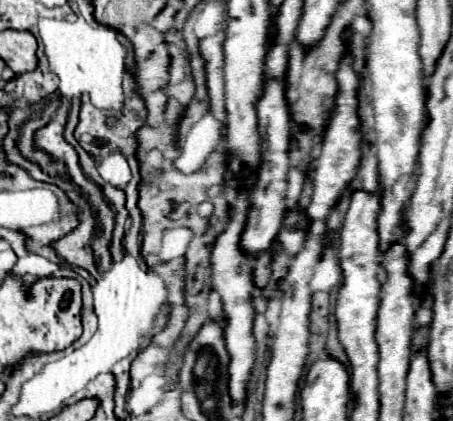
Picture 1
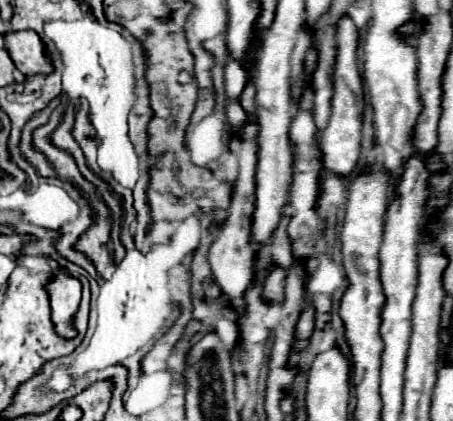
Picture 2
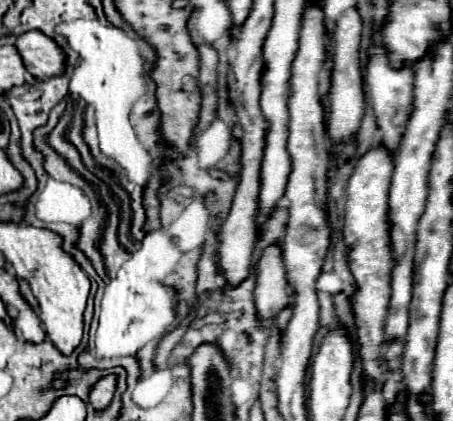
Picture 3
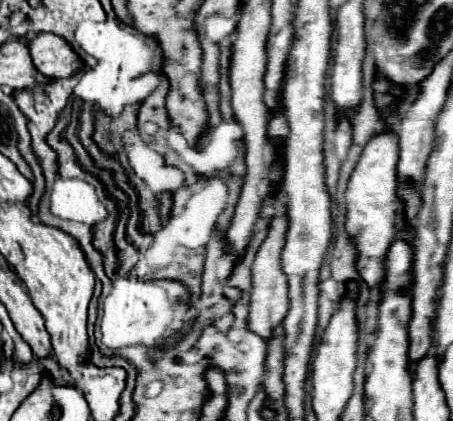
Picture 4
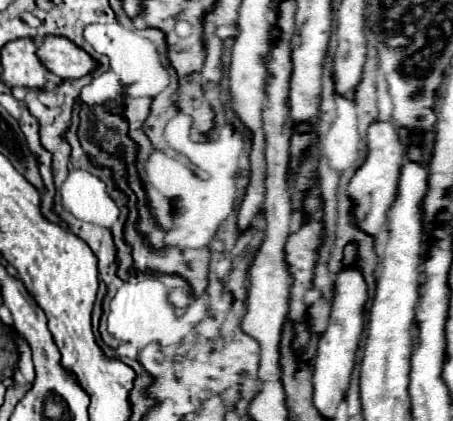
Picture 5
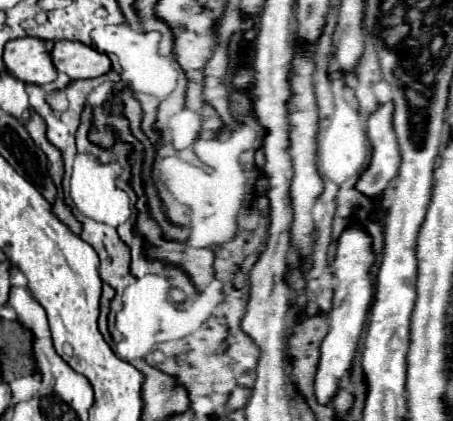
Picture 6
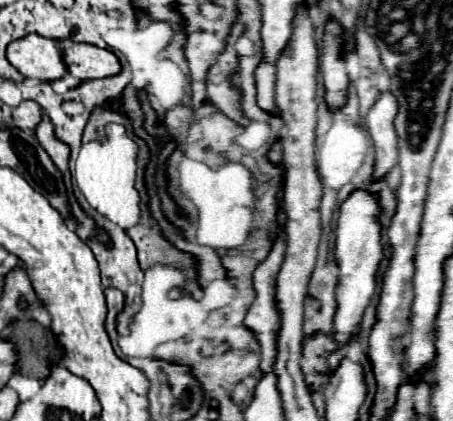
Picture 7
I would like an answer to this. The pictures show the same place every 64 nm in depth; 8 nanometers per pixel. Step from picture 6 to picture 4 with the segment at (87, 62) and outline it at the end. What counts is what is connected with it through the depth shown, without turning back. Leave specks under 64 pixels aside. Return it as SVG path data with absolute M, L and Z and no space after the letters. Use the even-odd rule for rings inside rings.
M38 34L28 44L32 62L44 76L70 78L84 68L84 60L64 38L56 34Z

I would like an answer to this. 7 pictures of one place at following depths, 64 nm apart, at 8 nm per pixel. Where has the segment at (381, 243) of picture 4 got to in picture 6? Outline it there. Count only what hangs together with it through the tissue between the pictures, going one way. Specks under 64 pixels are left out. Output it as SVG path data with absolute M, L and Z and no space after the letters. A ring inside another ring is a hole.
M384 102L368 116L368 138L374 152L370 166L362 172L356 184L356 188L368 196L380 196L400 166L400 150L392 128L392 112L394 104Z

